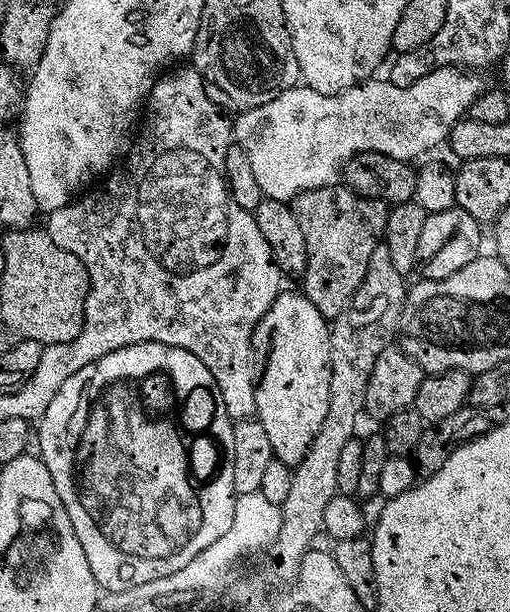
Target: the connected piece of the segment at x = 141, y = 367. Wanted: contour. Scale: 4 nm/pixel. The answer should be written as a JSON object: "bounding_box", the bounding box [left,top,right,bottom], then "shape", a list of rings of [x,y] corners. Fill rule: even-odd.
{"bounding_box":[35,341,236,593],"shape":[[[144,341],[127,347],[119,347],[99,359],[95,363],[87,363],[83,371],[71,375],[55,391],[55,399],[47,406],[47,411],[36,426],[35,432],[41,448],[41,461],[51,471],[51,479],[55,483],[55,491],[59,491],[59,499],[63,499],[63,507],[67,507],[67,515],[71,519],[71,527],[75,527],[75,535],[83,547],[83,555],[87,555],[87,567],[91,567],[91,575],[95,575],[98,586],[105,593],[127,591],[131,587],[139,587],[139,583],[151,583],[155,579],[163,579],[171,575],[171,571],[179,571],[179,567],[187,567],[203,547],[211,547],[219,535],[227,531],[231,525],[231,515],[235,515],[236,496],[233,492],[233,476],[235,475],[235,435],[234,422],[227,415],[227,407],[223,407],[223,399],[219,395],[219,387],[198,357],[191,351],[164,345],[158,341]]]}

